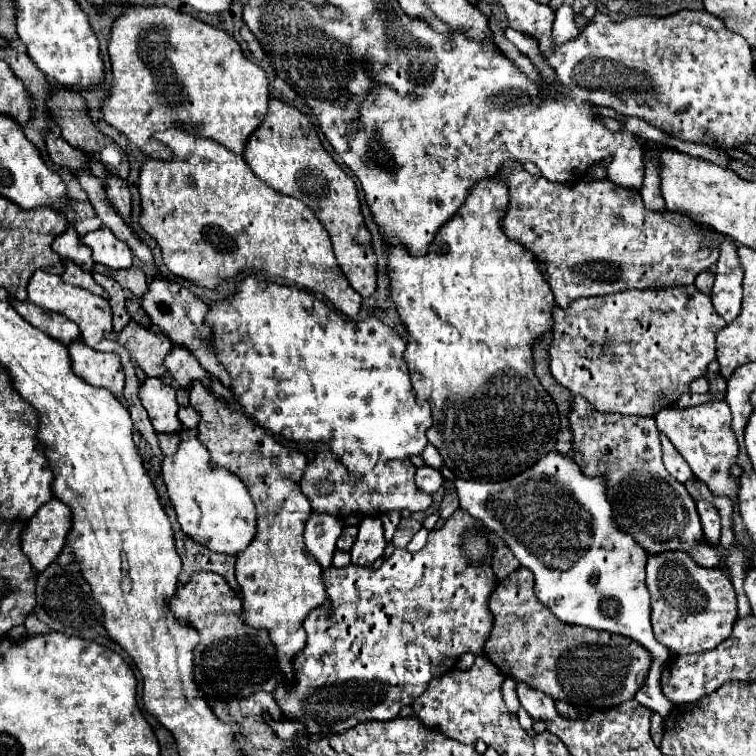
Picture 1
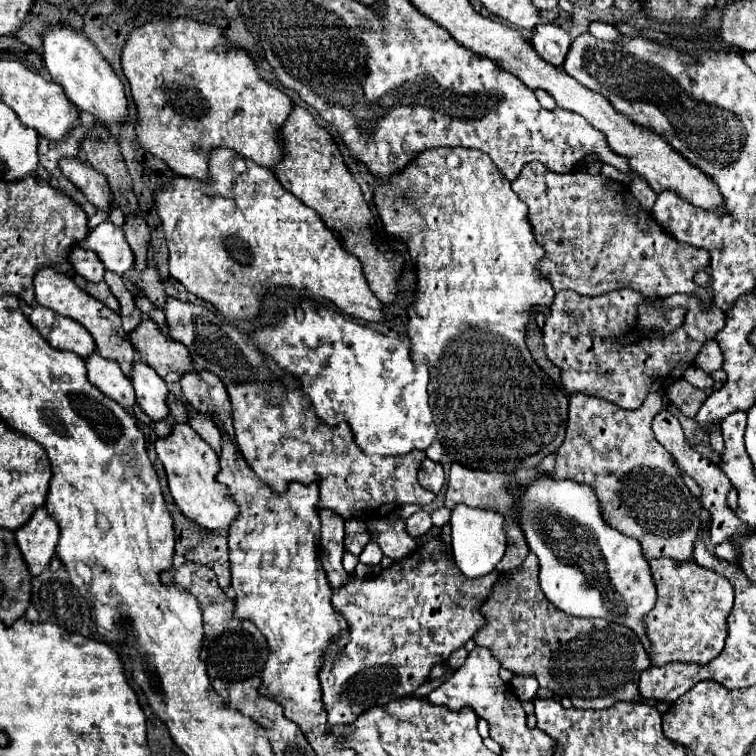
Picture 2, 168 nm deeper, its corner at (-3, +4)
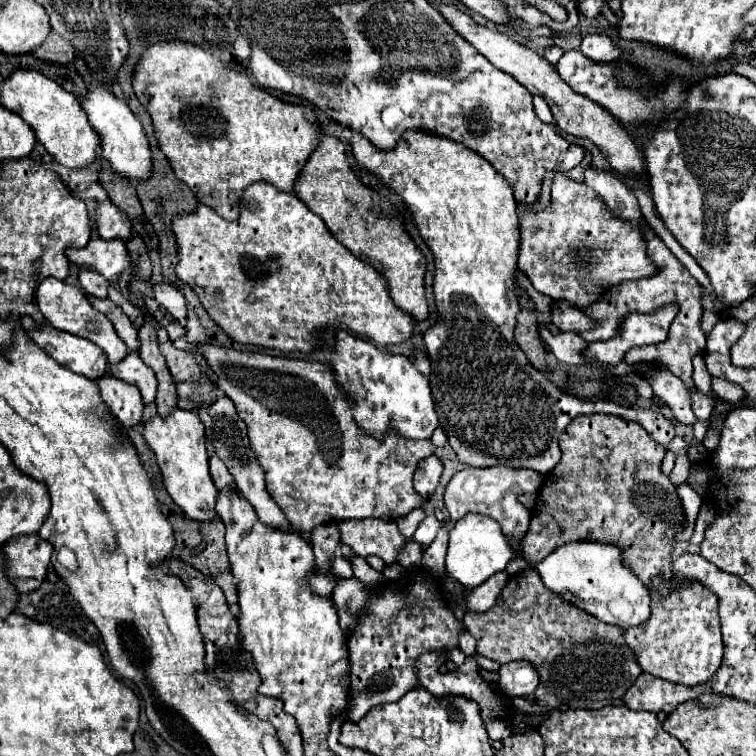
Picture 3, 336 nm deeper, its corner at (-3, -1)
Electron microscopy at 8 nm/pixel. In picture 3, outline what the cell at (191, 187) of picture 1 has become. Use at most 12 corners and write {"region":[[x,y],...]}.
{"region":[[302,200],[176,214],[176,276],[234,342],[310,352],[326,326],[414,320]]}

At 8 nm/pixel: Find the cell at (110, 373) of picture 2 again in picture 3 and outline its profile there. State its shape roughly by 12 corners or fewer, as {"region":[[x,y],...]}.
{"region":[[104,374],[96,384],[110,412],[130,428],[144,404],[138,388]]}

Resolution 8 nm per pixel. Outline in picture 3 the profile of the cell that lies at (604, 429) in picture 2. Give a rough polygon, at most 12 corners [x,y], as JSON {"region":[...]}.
{"region":[[576,416],[524,560],[616,544],[670,578],[686,514],[638,422]]}

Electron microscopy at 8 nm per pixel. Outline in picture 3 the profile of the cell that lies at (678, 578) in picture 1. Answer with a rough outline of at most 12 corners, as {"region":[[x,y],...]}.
{"region":[[698,580],[650,592],[626,630],[644,672],[704,684],[724,654],[718,598]]}

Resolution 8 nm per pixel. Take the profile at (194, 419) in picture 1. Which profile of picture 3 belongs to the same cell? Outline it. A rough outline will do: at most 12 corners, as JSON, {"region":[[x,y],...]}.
{"region":[[216,452],[210,456],[210,474],[218,490],[236,488]]}

